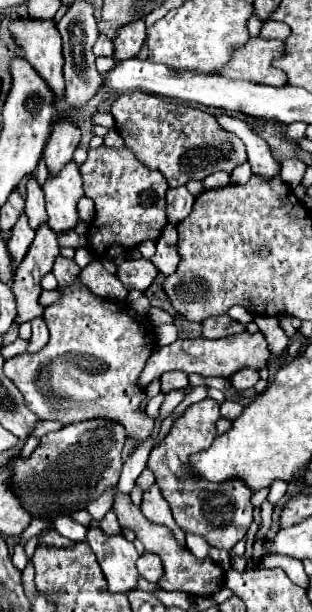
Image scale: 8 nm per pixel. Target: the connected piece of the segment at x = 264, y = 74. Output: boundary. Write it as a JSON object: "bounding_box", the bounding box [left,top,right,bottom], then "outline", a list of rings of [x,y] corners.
{"bounding_box":[218,37,286,85],"outline":[[[250,37],[246,45],[234,49],[232,59],[218,71],[228,79],[248,79],[264,85],[286,85],[284,71],[272,67],[272,59],[276,59],[282,51],[284,43],[278,39],[254,39]]]}

